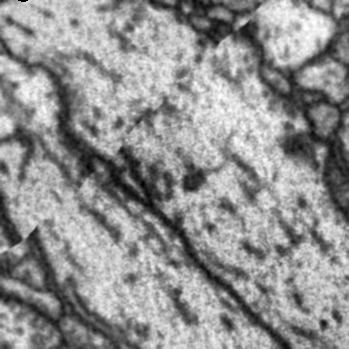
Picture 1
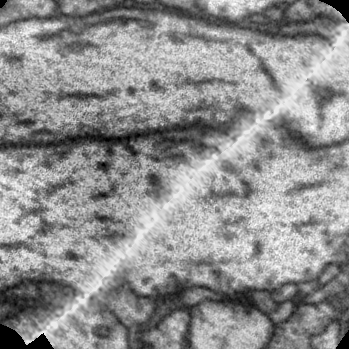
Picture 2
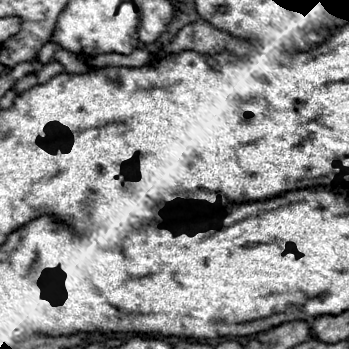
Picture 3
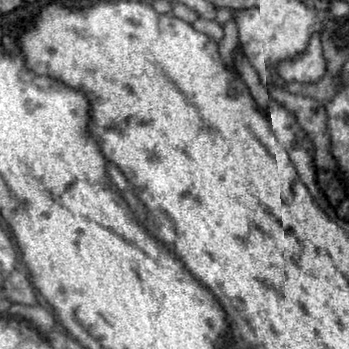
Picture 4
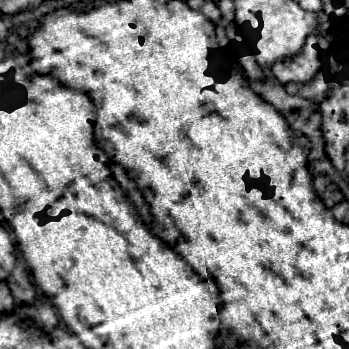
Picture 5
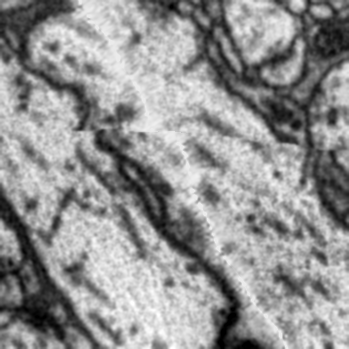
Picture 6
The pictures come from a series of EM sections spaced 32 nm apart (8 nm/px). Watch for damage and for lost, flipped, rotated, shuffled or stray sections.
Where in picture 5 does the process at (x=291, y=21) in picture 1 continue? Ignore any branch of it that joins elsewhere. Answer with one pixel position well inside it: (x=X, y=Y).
(x=276, y=27)

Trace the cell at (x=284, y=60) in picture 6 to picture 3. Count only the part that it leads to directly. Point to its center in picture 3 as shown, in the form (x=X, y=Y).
(x=157, y=12)

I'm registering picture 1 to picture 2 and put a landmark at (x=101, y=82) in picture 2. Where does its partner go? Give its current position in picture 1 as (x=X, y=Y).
(x=145, y=281)

